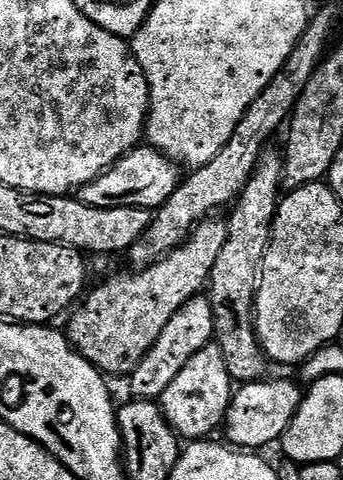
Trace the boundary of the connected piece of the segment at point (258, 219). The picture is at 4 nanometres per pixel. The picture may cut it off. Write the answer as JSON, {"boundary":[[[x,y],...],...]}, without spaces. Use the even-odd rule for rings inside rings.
{"boundary":[[[268,146],[259,155],[259,165],[245,190],[230,209],[231,216],[227,220],[229,238],[225,246],[221,246],[221,255],[211,271],[209,281],[209,299],[215,315],[215,338],[221,354],[225,354],[225,366],[229,370],[232,381],[239,384],[252,384],[255,380],[264,379],[268,375],[269,361],[259,345],[259,335],[255,333],[255,295],[259,292],[259,278],[263,270],[263,259],[271,244],[271,228],[275,225],[275,211],[279,209],[281,185],[283,184],[283,158],[280,149]]]}

